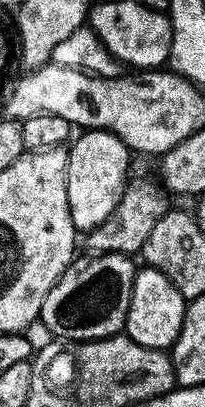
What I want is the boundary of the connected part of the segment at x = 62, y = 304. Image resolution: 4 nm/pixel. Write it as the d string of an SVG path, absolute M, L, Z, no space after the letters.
M95 254L87 256L91 258L76 257L67 270L59 277L57 284L45 296L45 304L41 308L39 318L41 326L51 333L50 337L55 340L62 340L64 343L72 342L95 342L98 338L116 337L126 327L127 313L131 303L131 293L135 283L137 266L134 266L132 259L126 254Z

